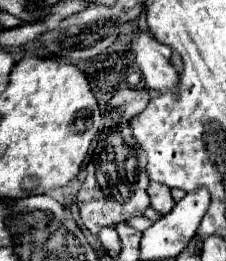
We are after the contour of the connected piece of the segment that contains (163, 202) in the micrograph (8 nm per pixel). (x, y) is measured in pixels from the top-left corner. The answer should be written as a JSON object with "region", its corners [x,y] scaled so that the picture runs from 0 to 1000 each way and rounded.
{"region":[[[673,697],[655,713],[655,751],[664,751],[664,789],[699,812],[699,820],[735,820],[761,805],[761,789],[779,782],[752,751],[752,720],[735,720],[726,705],[690,705]]]}

